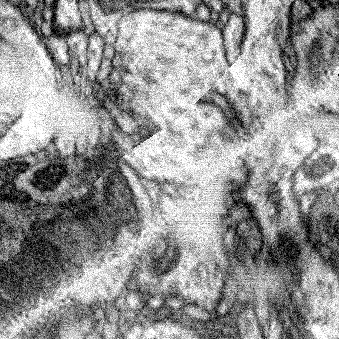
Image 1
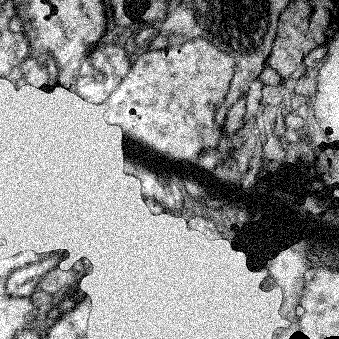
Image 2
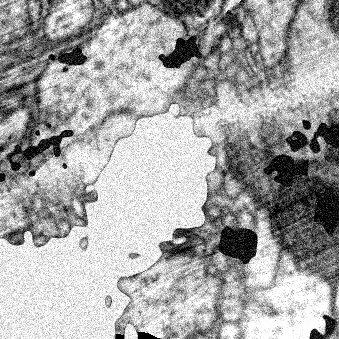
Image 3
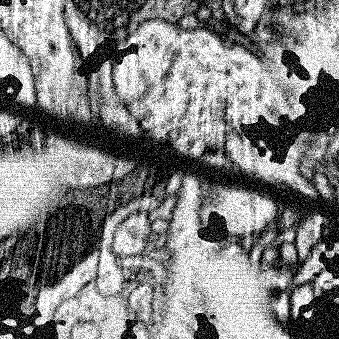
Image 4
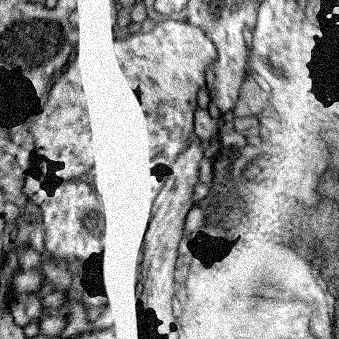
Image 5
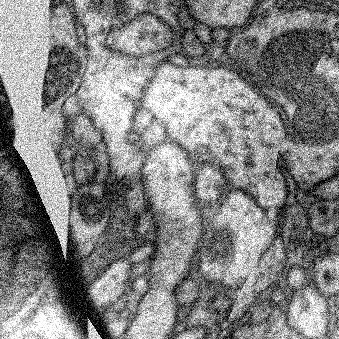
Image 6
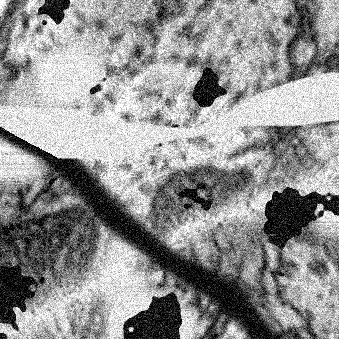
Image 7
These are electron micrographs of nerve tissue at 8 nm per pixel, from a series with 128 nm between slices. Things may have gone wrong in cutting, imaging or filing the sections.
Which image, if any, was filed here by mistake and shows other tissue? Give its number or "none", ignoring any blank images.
7

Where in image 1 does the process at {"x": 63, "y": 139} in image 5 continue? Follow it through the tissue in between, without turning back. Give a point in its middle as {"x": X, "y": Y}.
{"x": 175, "y": 73}

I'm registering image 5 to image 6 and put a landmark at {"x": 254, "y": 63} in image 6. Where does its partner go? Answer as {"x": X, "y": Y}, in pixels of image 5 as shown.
{"x": 69, "y": 35}

